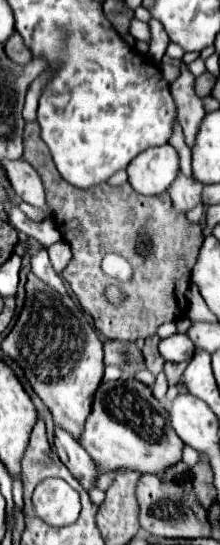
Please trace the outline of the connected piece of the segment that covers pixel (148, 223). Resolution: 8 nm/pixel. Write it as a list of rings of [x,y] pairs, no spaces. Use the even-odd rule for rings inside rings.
[[[36,121],[26,123],[24,129],[24,159],[42,177],[56,227],[60,229],[62,239],[72,247],[74,257],[64,269],[64,279],[84,311],[94,317],[94,325],[104,337],[116,341],[146,339],[156,335],[156,329],[162,323],[174,321],[186,313],[184,293],[202,245],[202,229],[200,225],[192,225],[184,215],[174,213],[168,193],[146,197],[136,193],[128,183],[122,187],[112,187],[108,183],[90,189],[72,187],[58,175]],[[108,251],[120,253],[134,267],[130,283],[122,285],[124,299],[118,305],[106,299],[106,289],[98,287],[98,275],[92,273]]]

